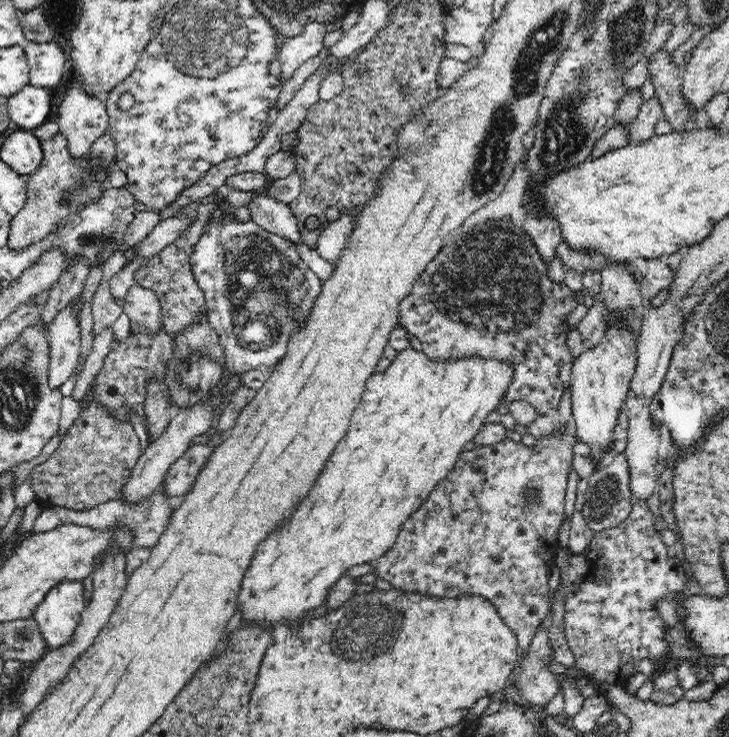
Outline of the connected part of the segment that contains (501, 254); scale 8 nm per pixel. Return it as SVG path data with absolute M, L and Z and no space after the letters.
M503 216L498 219L488 219L482 224L474 224L472 228L465 229L457 228L449 234L443 244L444 250L438 252L426 266L426 270L421 272L421 275L413 284L412 292L399 306L399 322L400 326L406 329L409 334L413 334L420 340L422 350L430 357L435 357L435 360L445 360L446 358L462 357L462 356L484 356L495 357L496 360L502 360L513 367L513 377L509 389L504 393L502 404L500 407L508 409L508 406L514 400L528 401L540 415L557 415L558 403L564 390L562 381L558 377L558 370L564 365L572 364L574 356L566 345L566 335L570 331L570 326L565 317L571 312L580 302L579 295L572 291L572 288L566 287L564 282L558 283L548 276L547 263L543 261L542 256L539 255L535 244L525 232L522 225L517 224L510 216Z

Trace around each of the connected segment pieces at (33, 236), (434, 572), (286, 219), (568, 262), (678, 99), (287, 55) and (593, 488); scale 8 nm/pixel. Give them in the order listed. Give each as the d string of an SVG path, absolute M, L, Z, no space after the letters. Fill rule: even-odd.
M60 131L42 141L41 145L43 160L40 168L25 177L26 202L10 222L6 246L12 250L20 250L40 242L49 233L56 231L64 218L71 219L78 210L94 204L102 196L102 186L108 180L108 171L90 171L89 153L82 160L74 160L68 154L68 141Z
M567 426L562 433L556 428L551 435L544 435L540 438L532 438L530 448L524 444L512 441L507 437L502 442L492 445L478 445L472 450L464 451L458 456L454 468L445 476L444 480L432 490L424 505L417 509L408 520L401 526L401 532L397 537L393 548L384 552L377 560L373 560L370 565L375 569L374 575L378 579L388 581L392 586L412 593L422 593L424 595L437 597L460 597L462 594L474 594L488 599L496 608L497 613L504 619L504 622L518 636L519 651L528 652L528 646L532 643L532 636L535 636L537 628L541 625L546 614L550 614L550 588L548 588L550 577L550 564L553 564L556 552L559 548L558 531L565 521L565 494L566 483L568 482L568 470L570 470L574 453L572 446L577 444L578 439L574 435L573 426Z
M262 192L254 195L245 206L250 211L251 221L254 224L293 243L301 242L298 219L287 204L272 199L266 192Z
M563 240L558 244L557 256L563 262L566 269L584 274L588 270L600 270L606 266L607 258L595 249L571 248L571 245Z
M661 48L656 54L650 56L648 74L652 76L655 95L662 104L665 119L670 122L676 131L688 131L695 128L696 107L692 107L682 96L682 67L672 62L672 53Z
M332 20L332 24L308 24L306 30L300 36L288 38L279 43L277 60L281 65L281 80L289 79L293 72L298 70L308 59L309 53L322 51L326 34L342 29L342 20Z
M624 452L614 456L613 461L606 468L596 468L589 476L587 488L583 495L584 508L581 512L592 532L616 527L628 519L634 504L628 480L630 480L630 469L628 469L628 461L626 461Z

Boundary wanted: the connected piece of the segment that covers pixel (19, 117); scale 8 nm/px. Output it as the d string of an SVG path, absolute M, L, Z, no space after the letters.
M24 86L15 96L7 98L11 122L21 130L33 130L42 126L50 116L52 90Z

